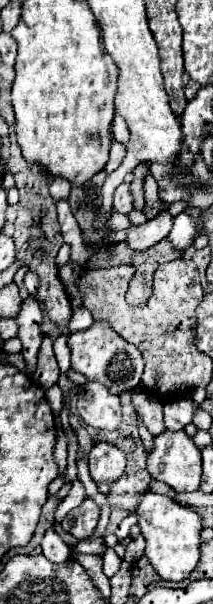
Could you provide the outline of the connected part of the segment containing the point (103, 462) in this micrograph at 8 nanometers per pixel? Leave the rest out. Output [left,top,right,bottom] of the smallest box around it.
[90,442,126,482]

